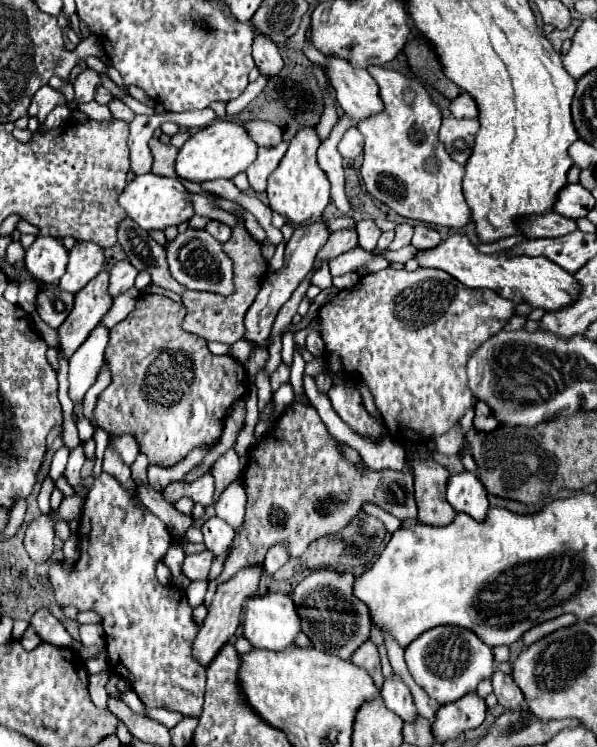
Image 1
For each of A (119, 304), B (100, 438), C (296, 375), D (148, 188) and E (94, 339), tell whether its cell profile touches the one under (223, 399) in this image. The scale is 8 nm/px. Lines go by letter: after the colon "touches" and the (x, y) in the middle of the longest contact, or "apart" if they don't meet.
A: touches (128, 313)
B: touches (105, 431)
C: apart
D: apart
E: touches (106, 345)

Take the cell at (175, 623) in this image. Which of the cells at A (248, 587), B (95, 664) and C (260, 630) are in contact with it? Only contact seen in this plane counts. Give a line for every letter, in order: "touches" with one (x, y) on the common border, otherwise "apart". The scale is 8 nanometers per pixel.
A: touches (191, 643)
B: touches (107, 657)
C: apart

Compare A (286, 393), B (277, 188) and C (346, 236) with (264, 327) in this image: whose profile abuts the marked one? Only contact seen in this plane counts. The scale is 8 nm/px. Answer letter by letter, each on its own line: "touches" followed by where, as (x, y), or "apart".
A: apart
B: touches (309, 223)
C: touches (322, 245)

